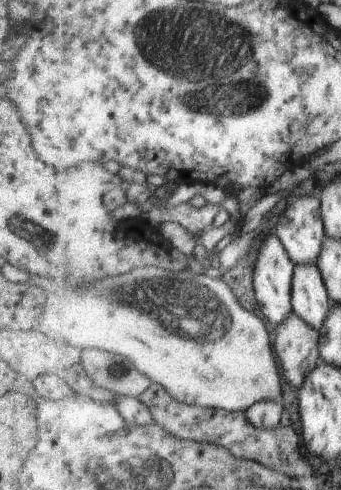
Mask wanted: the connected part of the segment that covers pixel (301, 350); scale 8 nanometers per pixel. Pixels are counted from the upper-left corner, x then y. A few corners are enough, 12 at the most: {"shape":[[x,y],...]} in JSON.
{"shape":[[298,313],[274,327],[284,377],[298,391],[322,361],[319,332]]}

